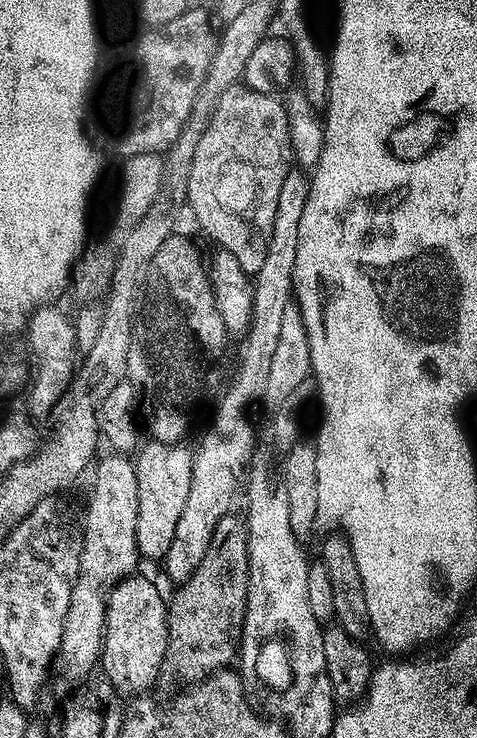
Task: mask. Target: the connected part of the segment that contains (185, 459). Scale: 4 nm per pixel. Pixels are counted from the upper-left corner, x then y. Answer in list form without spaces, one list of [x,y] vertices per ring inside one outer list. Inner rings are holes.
[[[161,440],[145,443],[135,453],[136,482],[138,484],[138,518],[136,519],[136,551],[148,560],[163,561],[170,550],[170,542],[174,538],[174,526],[178,526],[178,518],[182,518],[182,506],[186,506],[186,494],[190,492],[190,478],[192,477],[191,447],[184,448],[183,443],[163,444]]]

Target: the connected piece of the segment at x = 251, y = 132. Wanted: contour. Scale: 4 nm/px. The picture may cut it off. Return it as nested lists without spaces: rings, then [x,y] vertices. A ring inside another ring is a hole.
[[[237,86],[229,89],[228,92],[222,94],[212,115],[207,117],[206,123],[203,125],[204,133],[198,141],[197,149],[194,150],[193,162],[190,164],[190,172],[186,183],[188,190],[188,204],[192,207],[192,216],[196,219],[196,224],[219,246],[223,251],[229,252],[231,256],[238,262],[238,266],[244,272],[255,274],[262,266],[262,262],[266,262],[266,250],[270,242],[270,234],[274,226],[274,210],[278,210],[278,194],[282,191],[282,182],[286,178],[286,174],[290,171],[290,156],[286,151],[288,143],[288,114],[284,111],[284,105],[275,95],[266,93],[256,93],[252,89],[243,86]]]

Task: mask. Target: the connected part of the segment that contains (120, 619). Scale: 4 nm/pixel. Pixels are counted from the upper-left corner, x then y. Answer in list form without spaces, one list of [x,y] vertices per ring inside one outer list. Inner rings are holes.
[[[141,574],[125,576],[112,588],[106,606],[104,619],[104,642],[100,645],[99,667],[104,667],[103,679],[112,683],[117,692],[125,697],[132,698],[137,694],[145,693],[148,687],[155,685],[160,679],[160,667],[166,660],[168,649],[168,604],[166,596],[159,592],[146,577]]]

